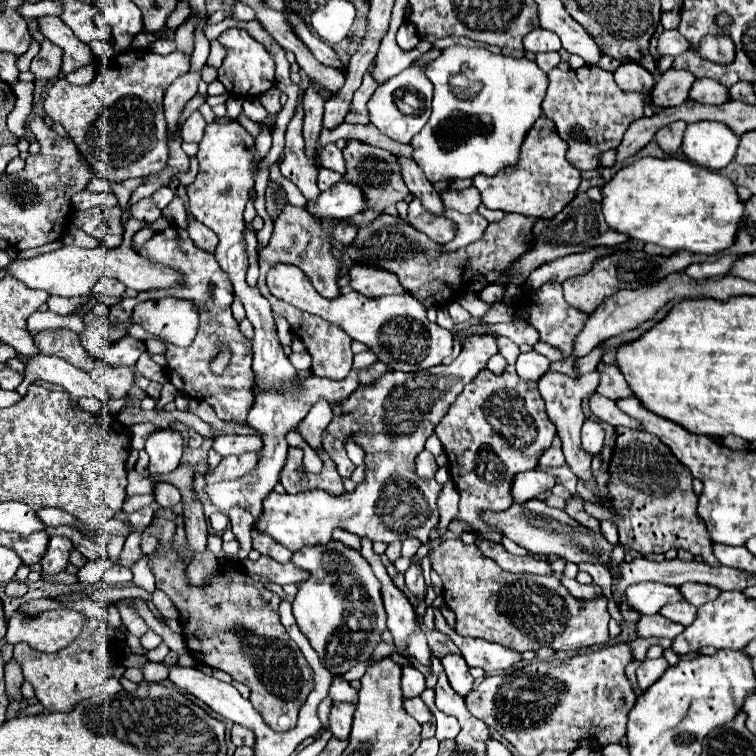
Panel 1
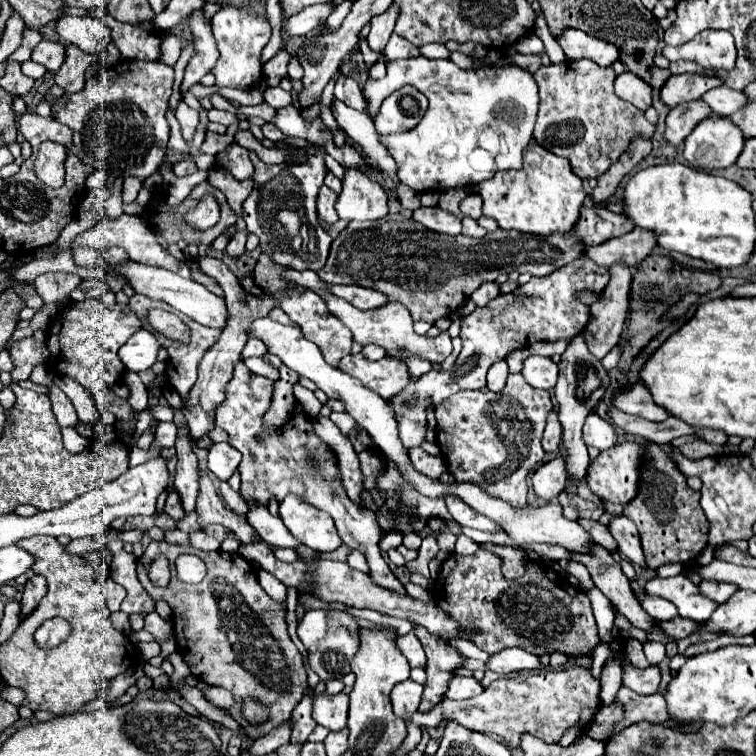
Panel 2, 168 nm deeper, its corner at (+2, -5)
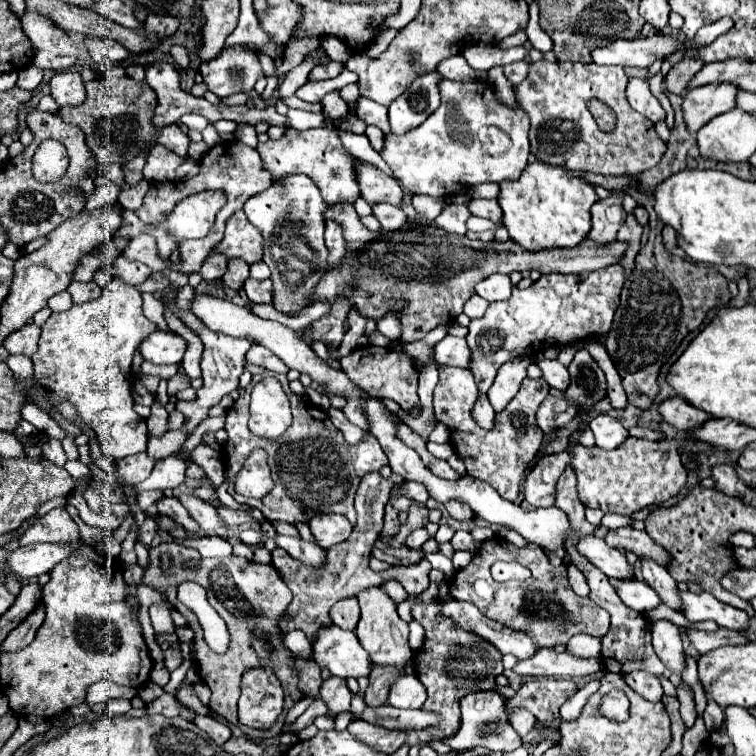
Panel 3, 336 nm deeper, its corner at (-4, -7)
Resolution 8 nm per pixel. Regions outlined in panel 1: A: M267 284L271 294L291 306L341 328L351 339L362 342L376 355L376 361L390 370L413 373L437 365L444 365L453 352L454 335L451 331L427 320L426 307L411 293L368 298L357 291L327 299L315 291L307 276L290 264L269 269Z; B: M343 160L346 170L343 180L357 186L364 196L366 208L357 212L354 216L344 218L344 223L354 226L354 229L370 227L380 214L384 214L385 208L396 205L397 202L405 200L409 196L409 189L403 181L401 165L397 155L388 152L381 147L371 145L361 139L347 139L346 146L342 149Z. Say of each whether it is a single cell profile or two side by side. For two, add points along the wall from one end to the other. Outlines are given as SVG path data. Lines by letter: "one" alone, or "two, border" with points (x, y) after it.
A: one
B: one

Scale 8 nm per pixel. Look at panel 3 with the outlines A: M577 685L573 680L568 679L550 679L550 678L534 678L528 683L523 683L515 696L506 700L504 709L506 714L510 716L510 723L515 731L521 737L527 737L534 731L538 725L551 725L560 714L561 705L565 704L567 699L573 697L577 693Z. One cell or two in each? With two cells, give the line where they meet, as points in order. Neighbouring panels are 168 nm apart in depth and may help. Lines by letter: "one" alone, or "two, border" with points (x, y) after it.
A: two, border (511, 716), (516, 709), (523, 707), (539, 724)

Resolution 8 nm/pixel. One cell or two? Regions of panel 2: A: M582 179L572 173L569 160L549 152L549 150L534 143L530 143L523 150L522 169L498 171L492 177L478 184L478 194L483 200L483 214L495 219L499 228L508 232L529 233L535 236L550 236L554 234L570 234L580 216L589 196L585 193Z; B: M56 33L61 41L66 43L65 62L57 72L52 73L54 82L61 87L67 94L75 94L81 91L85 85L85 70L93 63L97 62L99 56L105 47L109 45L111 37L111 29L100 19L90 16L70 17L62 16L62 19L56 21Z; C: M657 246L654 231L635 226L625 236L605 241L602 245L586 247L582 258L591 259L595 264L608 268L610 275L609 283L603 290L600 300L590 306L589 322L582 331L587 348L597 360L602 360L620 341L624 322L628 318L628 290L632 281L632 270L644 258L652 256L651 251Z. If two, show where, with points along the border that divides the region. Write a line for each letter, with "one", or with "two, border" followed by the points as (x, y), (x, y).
A: one
B: two, border (67, 45), (69, 43), (74, 44), (84, 52), (92, 54), (97, 58)
C: two, border (608, 268), (614, 262), (622, 261), (632, 269)

